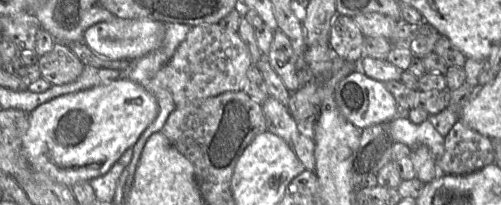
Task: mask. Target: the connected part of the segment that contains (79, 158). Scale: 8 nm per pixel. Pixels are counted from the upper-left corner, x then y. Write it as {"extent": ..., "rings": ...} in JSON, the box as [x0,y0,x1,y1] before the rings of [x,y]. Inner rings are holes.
{"extent":[22,77,158,187],"rings":[[[120,77],[106,85],[58,96],[34,109],[31,113],[29,113],[29,128],[23,137],[22,143],[23,152],[35,171],[46,174],[56,182],[72,187],[80,181],[91,181],[94,178],[106,174],[112,165],[119,160],[122,154],[127,149],[134,146],[147,127],[155,120],[157,114],[158,104],[155,97],[145,90],[140,84],[127,77]]]}

